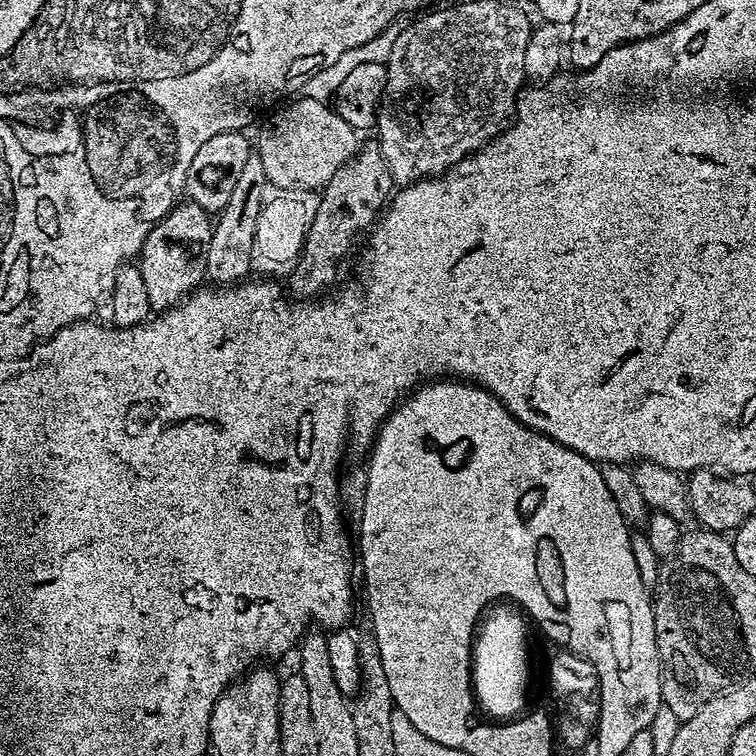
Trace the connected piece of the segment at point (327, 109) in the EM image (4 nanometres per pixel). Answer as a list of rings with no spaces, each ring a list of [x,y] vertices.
[[[306,95],[289,99],[280,107],[271,113],[273,116],[265,122],[260,137],[254,140],[254,152],[262,158],[269,185],[277,184],[280,190],[323,189],[341,166],[356,155],[357,129],[336,113],[331,103]]]

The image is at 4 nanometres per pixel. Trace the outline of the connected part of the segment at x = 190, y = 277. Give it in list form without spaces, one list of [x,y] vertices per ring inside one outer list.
[[[177,202],[152,227],[150,234],[146,234],[146,242],[140,247],[138,267],[146,282],[149,306],[153,313],[159,314],[174,307],[205,283],[208,270],[206,254],[210,250],[213,227],[213,217],[205,208],[191,202]]]

